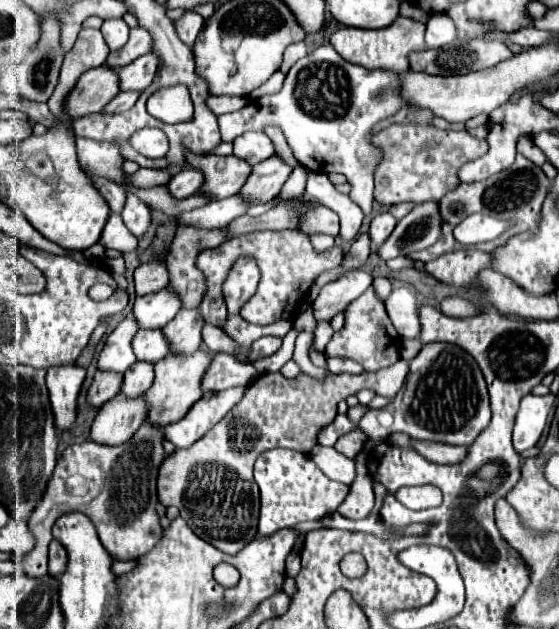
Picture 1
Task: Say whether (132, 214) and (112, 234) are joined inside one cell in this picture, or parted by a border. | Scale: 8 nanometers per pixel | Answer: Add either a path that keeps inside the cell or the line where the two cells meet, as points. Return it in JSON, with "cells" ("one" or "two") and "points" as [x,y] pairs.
{"cells":"two","points":[[120,214],[123,223],[127,226],[127,229],[129,229],[129,231],[131,231],[133,235],[136,235],[136,238],[138,238]]}

